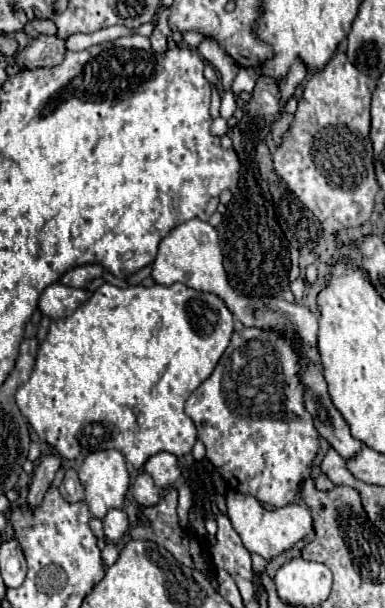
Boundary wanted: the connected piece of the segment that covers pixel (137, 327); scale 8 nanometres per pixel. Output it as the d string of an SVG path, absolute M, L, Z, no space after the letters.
M104 284L100 286L92 298L88 302L84 302L72 316L66 318L58 318L54 324L50 324L46 340L42 342L38 356L36 356L36 364L32 370L32 376L26 384L22 384L16 392L16 404L20 408L20 412L28 418L30 426L34 428L34 432L38 434L38 438L42 442L46 442L48 446L52 446L62 458L66 460L78 460L84 458L92 452L98 450L118 450L124 454L126 462L132 464L134 468L142 468L144 462L158 454L158 452L170 452L176 456L184 456L192 450L194 442L196 442L196 428L194 422L184 414L184 404L186 398L212 374L212 370L216 368L220 356L224 354L224 350L230 344L230 336L232 336L232 314L230 310L224 306L224 302L214 296L214 294L204 294L204 292L196 292L184 284L172 284L172 286L162 286L156 284L152 288L146 288L142 284L136 286L128 286L128 288L118 288L112 284Z

